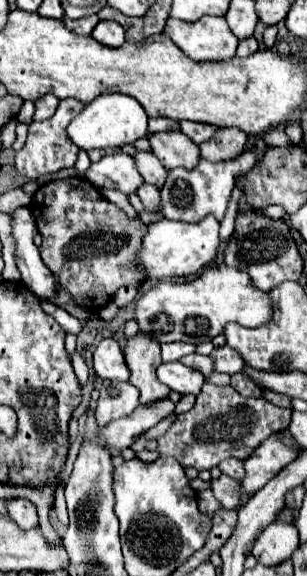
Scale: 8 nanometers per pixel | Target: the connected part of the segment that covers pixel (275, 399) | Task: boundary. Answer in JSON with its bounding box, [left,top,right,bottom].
[261,388,291,408]

